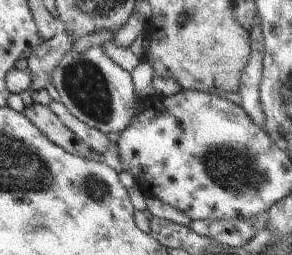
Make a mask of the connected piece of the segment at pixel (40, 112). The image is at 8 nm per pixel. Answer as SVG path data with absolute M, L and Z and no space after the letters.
M33 103L31 106L25 106L22 114L49 142L63 148L65 152L74 156L81 156L81 158L104 162L103 156L90 150L87 144L81 142L69 128L60 122L48 106Z

